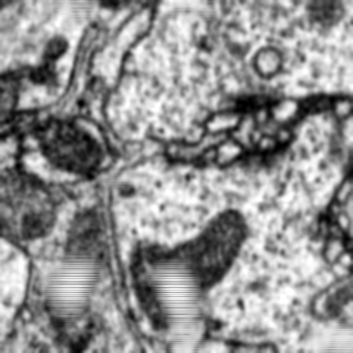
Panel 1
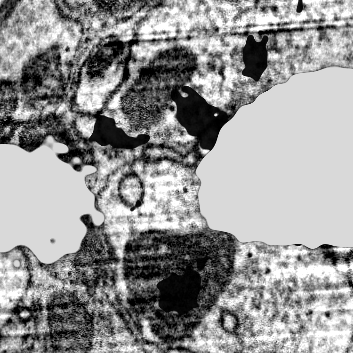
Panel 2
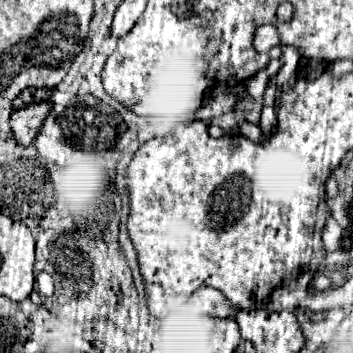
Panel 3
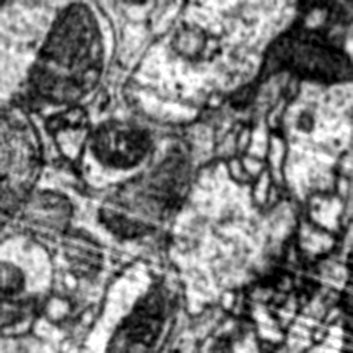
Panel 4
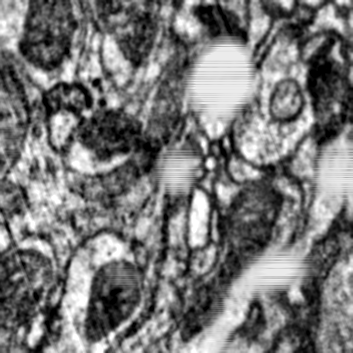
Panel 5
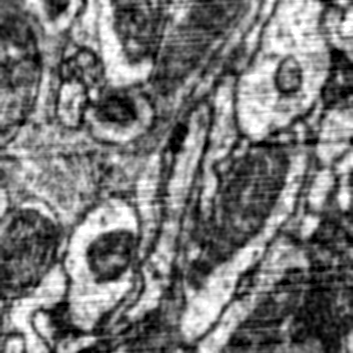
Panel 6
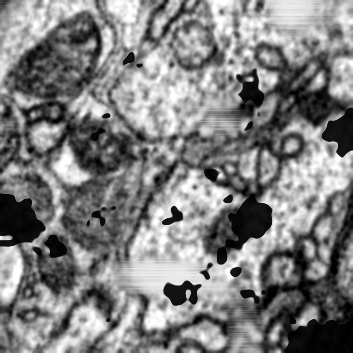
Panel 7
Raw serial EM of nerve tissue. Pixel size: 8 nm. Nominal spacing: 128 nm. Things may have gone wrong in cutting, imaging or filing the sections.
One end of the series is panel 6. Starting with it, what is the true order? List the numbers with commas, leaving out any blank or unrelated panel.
6, 5, 4, 7, 3, 1, 2

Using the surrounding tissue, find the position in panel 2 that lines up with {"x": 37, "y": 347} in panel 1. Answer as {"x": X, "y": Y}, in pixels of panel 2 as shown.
{"x": 37, "y": 347}

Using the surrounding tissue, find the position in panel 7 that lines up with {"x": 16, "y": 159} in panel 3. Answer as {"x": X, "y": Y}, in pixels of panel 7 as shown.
{"x": 16, "y": 177}

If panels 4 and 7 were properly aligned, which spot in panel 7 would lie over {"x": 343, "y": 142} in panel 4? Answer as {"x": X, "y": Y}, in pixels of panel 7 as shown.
{"x": 326, "y": 172}

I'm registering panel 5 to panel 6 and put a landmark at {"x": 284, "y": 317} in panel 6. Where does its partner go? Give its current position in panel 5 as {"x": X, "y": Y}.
{"x": 288, "y": 338}

